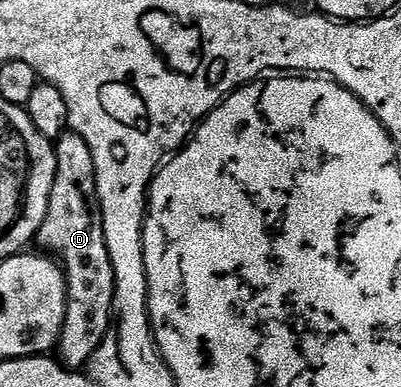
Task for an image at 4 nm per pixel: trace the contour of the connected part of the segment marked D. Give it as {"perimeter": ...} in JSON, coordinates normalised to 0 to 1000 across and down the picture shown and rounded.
{"perimeter":[[[172,336],[135,364],[135,380],[135,481],[125,491],[115,563],[87,628],[102,630],[112,654],[137,664],[160,698],[170,767],[165,822],[150,855],[145,928],[162,951],[200,956],[227,933],[244,894],[254,894],[254,873],[264,873],[264,853],[279,837],[284,687],[274,687],[274,656],[264,646],[254,594],[249,525],[239,517],[234,398],[224,398],[224,377],[214,377],[192,341]]]}

